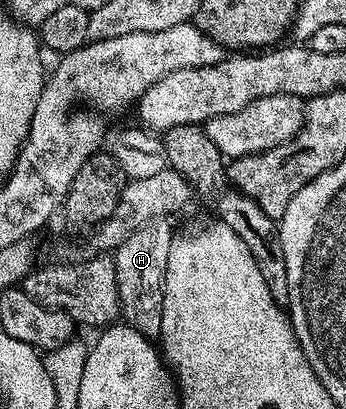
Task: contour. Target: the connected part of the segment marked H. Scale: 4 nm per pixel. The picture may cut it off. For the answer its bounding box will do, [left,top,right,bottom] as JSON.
[113,217,175,339]

